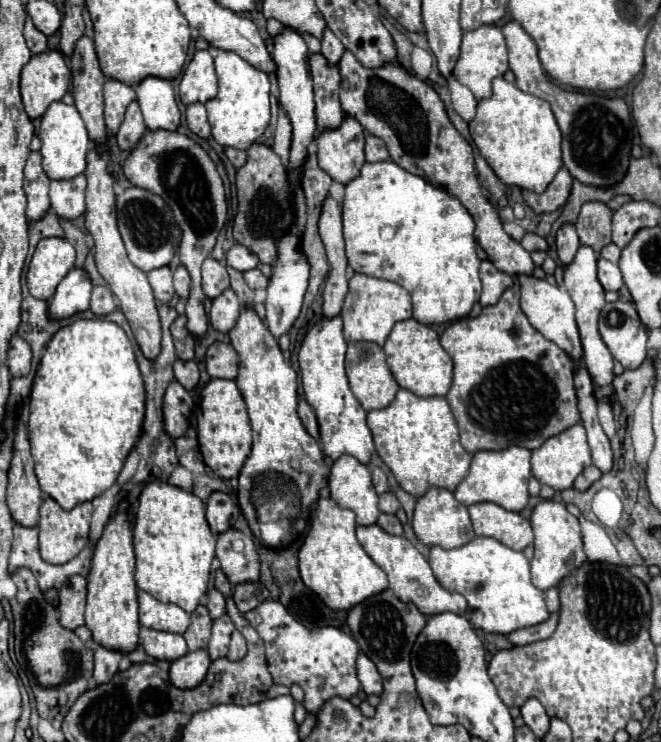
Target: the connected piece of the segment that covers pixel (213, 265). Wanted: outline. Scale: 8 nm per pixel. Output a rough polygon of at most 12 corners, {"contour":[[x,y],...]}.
{"contour":[[202,264],[202,290],[214,300],[230,286],[226,266]]}

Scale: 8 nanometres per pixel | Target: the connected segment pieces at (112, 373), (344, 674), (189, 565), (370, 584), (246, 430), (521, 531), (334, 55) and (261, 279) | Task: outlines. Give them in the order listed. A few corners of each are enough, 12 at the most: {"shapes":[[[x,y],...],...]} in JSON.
{"shapes":[[[118,324],[60,328],[28,436],[64,510],[104,494],[140,436],[144,382]],[[280,602],[244,618],[266,646],[274,684],[300,684],[316,714],[352,698],[358,644],[308,630]],[[162,480],[144,486],[134,580],[194,612],[216,536],[204,502]],[[318,504],[298,550],[306,588],[348,610],[388,586],[354,512]],[[210,380],[197,417],[204,464],[238,476],[252,450],[234,380]],[[492,502],[468,506],[476,536],[512,550],[532,544],[518,512]],[[330,28],[322,36],[322,54],[330,64],[338,64],[344,44]],[[258,268],[244,272],[244,280],[254,290],[268,286]]]}

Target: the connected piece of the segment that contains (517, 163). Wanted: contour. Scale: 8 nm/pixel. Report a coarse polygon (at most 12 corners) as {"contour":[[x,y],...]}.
{"contour":[[504,78],[470,136],[508,186],[544,192],[562,168],[546,100]]}

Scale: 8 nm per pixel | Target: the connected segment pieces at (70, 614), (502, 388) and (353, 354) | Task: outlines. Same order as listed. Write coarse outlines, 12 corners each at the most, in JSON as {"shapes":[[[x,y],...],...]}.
{"shapes":[[[70,576],[60,588],[60,624],[84,624],[86,578]],[[514,284],[440,336],[470,454],[580,422],[574,370]],[[348,344],[346,374],[360,406],[386,408],[400,386],[384,350]]]}

